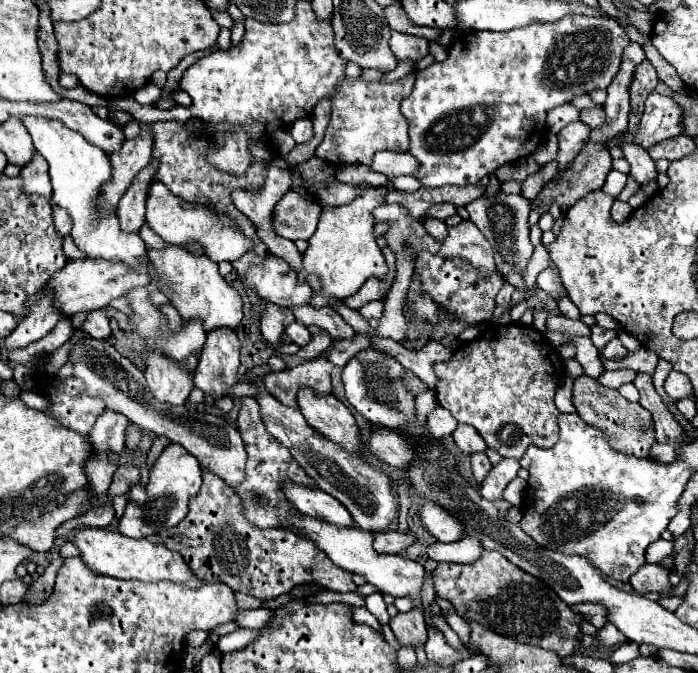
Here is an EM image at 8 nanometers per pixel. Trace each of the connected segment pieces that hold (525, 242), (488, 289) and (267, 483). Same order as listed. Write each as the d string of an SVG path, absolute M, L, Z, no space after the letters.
M498 191L492 197L480 197L472 203L466 205L466 211L470 213L470 221L486 235L490 245L494 247L494 259L498 265L498 273L506 277L510 271L524 273L524 267L534 251L528 235L528 213L530 213L530 203L522 195L508 195Z
M422 253L416 259L416 273L420 273L420 277L422 277L424 293L428 293L444 309L452 311L454 317L460 317L468 323L482 323L482 321L490 319L494 305L496 305L494 297L504 283L504 279L498 273L482 279L480 273L476 273L476 269L472 269L468 265L468 261L444 259L444 257L438 257L432 253Z
M254 397L242 399L242 409L240 409L236 423L238 423L238 429L240 429L242 439L244 439L248 461L246 461L246 479L244 479L244 483L236 485L234 491L242 501L246 519L252 525L256 525L260 529L276 529L276 527L286 529L288 527L288 513L300 513L300 511L284 497L284 485L282 483L290 481L290 483L298 483L298 485L312 487L312 489L318 489L318 485L316 485L316 481L312 481L312 477L304 475L304 469L290 455L290 451L264 429L258 407L260 405Z

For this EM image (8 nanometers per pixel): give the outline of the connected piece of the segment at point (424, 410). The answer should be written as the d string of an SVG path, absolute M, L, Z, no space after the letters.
M430 389L428 393L422 393L420 397L416 397L416 415L420 423L426 423L426 415L436 407L436 393Z

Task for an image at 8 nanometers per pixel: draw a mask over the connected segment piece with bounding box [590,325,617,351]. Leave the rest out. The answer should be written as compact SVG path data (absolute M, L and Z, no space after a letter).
M598 325L591 327L590 339L594 346L601 351L607 342L617 336L617 332L613 330L606 330Z

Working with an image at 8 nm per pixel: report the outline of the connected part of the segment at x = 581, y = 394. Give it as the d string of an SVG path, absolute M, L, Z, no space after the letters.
M580 375L574 381L574 397L572 397L572 401L574 401L576 413L586 423L602 429L606 433L606 437L610 439L614 449L618 449L622 453L632 453L636 457L648 457L648 449L652 447L652 443L656 439L654 439L652 433L640 433L642 425L652 429L652 417L640 403L632 403L632 401L624 399L616 389L608 389L608 387L600 385L598 379L594 379L590 375Z

